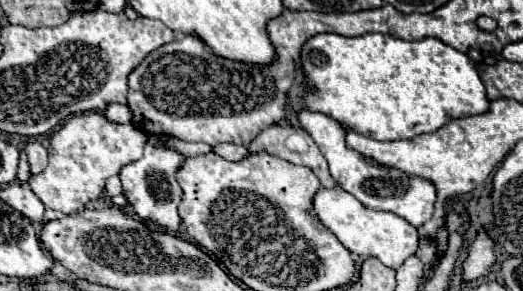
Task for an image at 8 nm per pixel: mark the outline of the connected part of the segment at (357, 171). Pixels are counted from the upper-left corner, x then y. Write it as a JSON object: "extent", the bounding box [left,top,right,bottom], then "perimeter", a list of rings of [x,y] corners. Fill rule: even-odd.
{"extent":[297,108,437,228],"perimeter":[[[301,108],[297,112],[297,120],[299,120],[301,128],[305,128],[311,134],[311,138],[317,142],[317,146],[321,148],[323,156],[329,162],[331,176],[337,180],[337,184],[345,192],[353,194],[367,208],[395,212],[401,218],[405,218],[409,224],[413,224],[415,228],[419,228],[433,216],[433,204],[437,200],[437,188],[433,182],[419,178],[419,176],[409,176],[397,168],[381,166],[381,164],[373,162],[371,158],[363,156],[361,152],[349,148],[345,142],[349,128],[323,112],[313,112],[309,108]]]}

